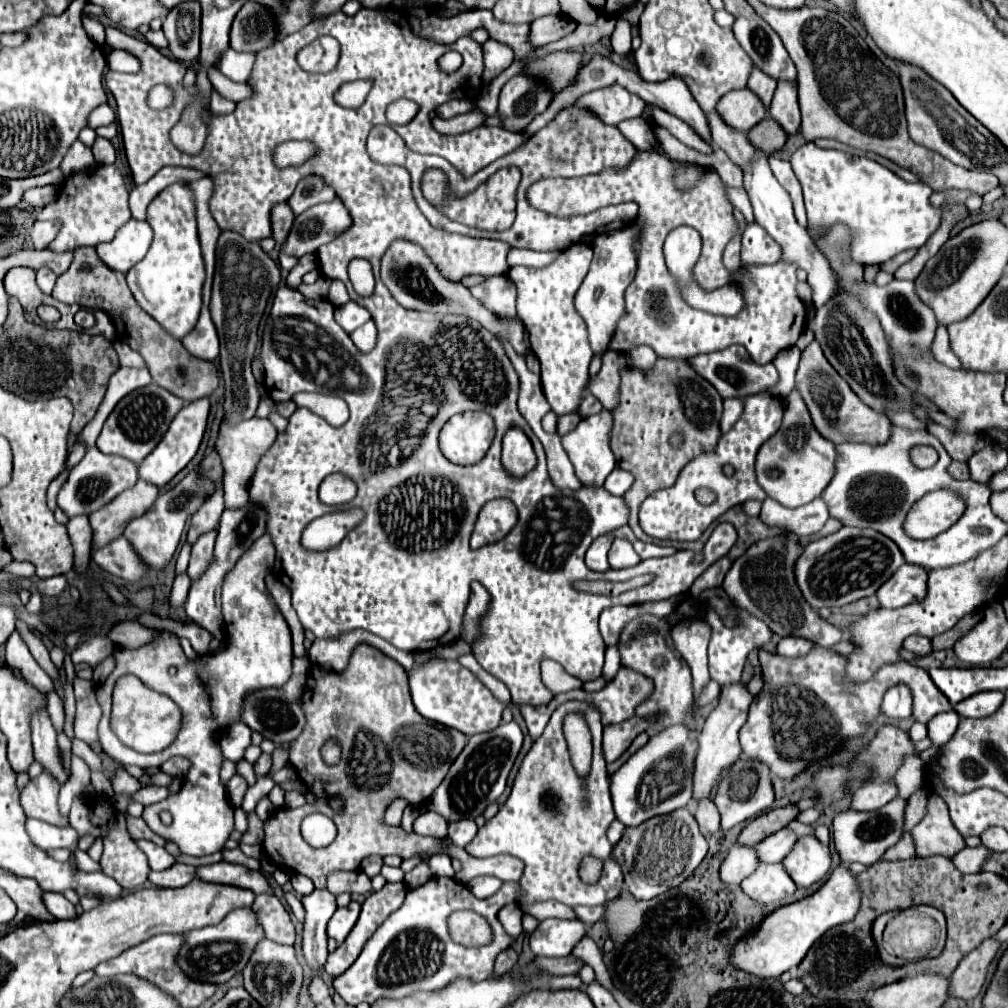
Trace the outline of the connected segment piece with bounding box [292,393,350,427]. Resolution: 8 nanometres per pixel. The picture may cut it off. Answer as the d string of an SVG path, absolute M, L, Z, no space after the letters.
M296 393L292 399L298 407L308 407L310 411L318 413L334 427L344 425L350 417L350 409L348 409L346 401L340 397L320 395L320 393Z

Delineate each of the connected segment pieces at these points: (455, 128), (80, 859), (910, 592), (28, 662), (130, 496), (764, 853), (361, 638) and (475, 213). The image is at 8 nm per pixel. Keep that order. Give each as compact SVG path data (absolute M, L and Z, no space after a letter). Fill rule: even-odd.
M475 109L460 117L452 117L452 119L444 120L440 119L438 116L432 118L432 125L434 128L445 135L457 135L470 131L484 123L488 119L481 110Z
M80 850L75 851L75 860L79 869L86 872L98 872L102 871L99 862L95 862L90 858L87 852Z
M904 563L896 571L896 575L892 575L876 591L880 607L896 609L896 607L904 607L908 603L914 603L916 599L926 595L926 581L928 581L928 573L922 567L914 567L910 563Z
M18 629L6 641L6 663L10 667L18 669L40 691L52 691L50 677L38 667L38 663L30 655L28 645L24 643L24 639L22 639L22 635L20 635Z
M138 479L138 483L132 489L122 491L118 497L114 497L110 503L106 503L102 509L94 511L90 515L90 525L94 531L94 543L92 547L102 547L124 533L124 527L144 515L154 503L158 495L158 487Z
M792 829L776 831L774 835L766 837L762 843L756 845L758 857L762 863L782 863L796 843L798 843L798 835Z
M350 631L348 635L344 635L342 639L336 639L336 641L322 641L322 639L316 639L308 651L310 655L310 661L322 665L322 663L330 663L334 667L336 673L344 673L348 663L350 663L350 657L352 657L352 651L358 647L358 645L370 645L370 647L376 647L378 651L382 651L384 655L388 655L390 659L398 661L406 671L410 671L414 667L414 659L412 659L412 653L406 653L406 651L400 651L392 645L388 645L384 639L368 633L368 631Z
M516 167L500 169L492 177L488 177L482 185L478 185L472 193L464 197L453 197L448 188L448 179L439 169L428 169L422 177L421 188L424 197L430 201L440 212L448 215L452 221L488 229L488 231L502 231L514 223L516 215L516 189L520 183L520 171Z

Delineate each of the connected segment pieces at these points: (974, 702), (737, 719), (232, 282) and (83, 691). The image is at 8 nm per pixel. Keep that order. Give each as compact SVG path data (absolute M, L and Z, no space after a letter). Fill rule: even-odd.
M986 691L986 693L976 693L958 705L954 705L954 711L960 717L988 717L998 711L998 707L1004 701L1004 693L1000 691Z
M736 683L736 685L726 685L722 687L720 701L716 709L708 715L704 729L698 737L698 751L694 759L694 777L692 777L692 803L700 803L710 797L710 791L716 787L720 781L720 775L736 763L740 757L740 743L738 743L738 731L746 721L748 707L752 703L752 695L748 693L746 685Z
M224 231L216 249L216 275L212 287L210 313L220 337L220 367L226 383L224 415L232 421L244 421L254 417L258 409L260 393L256 393L256 381L250 371L258 343L258 323L264 315L268 297L280 283L278 265L262 251L258 243L246 241L242 235Z
M74 679L74 695L76 695L76 723L74 733L78 739L94 745L98 741L96 727L100 721L100 705L94 697L96 685L86 679Z

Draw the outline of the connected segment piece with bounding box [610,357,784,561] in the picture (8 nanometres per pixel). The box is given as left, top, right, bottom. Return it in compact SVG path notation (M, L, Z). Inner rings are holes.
M660 357L660 359L656 359L654 367L648 369L646 373L636 369L636 367L622 367L620 373L622 373L620 375L622 377L620 403L612 411L614 425L612 425L612 435L610 435L610 447L612 447L612 453L618 461L618 467L632 471L634 477L636 477L636 483L624 493L624 499L630 505L628 525L632 527L632 531L636 531L638 539L658 541L660 545L670 543L676 549L700 551L700 547L704 545L712 527L716 527L718 523L732 523L736 527L738 539L736 539L736 547L732 547L728 557L734 561L754 541L784 533L780 529L770 529L758 517L744 515L742 507L736 505L736 507L728 509L714 525L710 525L710 529L698 541L668 541L668 539L648 537L638 523L638 511L640 511L642 501L658 489L672 487L676 483L682 467L690 459L698 457L704 451L712 451L712 447L716 447L718 437L720 437L718 421L720 421L720 415L722 415L722 397L716 391L716 387L712 387L712 383L708 383L702 375L696 375L696 371L692 371L692 365L686 359L662 359ZM674 431L682 431L684 437L686 437L684 443L678 449L668 445L668 437Z

